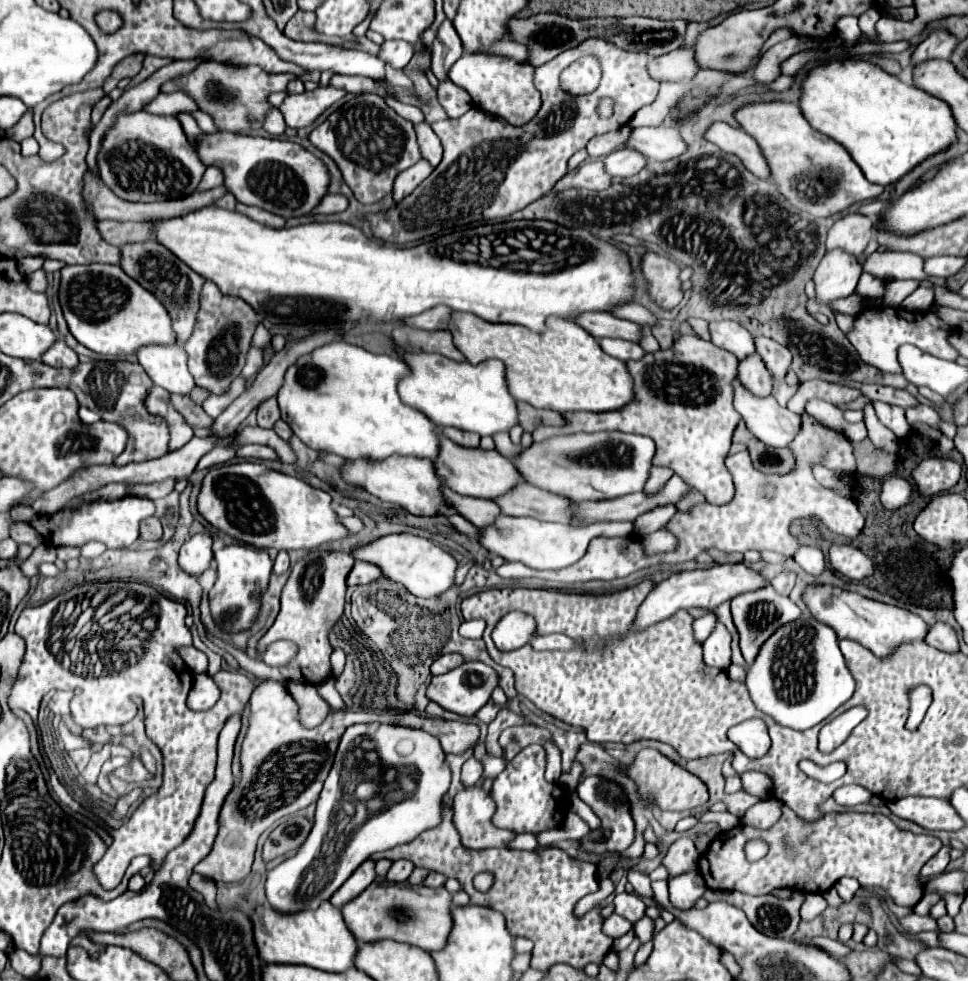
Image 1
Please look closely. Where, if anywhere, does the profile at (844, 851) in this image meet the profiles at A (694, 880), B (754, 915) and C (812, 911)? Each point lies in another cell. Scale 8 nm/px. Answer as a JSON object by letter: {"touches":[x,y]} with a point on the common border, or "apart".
{"A":{"touches":[702,878]},"B":{"touches":[738,891]},"C":{"touches":[813,892]}}

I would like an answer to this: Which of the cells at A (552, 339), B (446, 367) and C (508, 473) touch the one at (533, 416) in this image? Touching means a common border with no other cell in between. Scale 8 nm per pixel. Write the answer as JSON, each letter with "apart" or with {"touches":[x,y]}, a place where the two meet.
{"A":{"touches":[541,408]},"B":{"touches":[517,413]},"C":"apart"}

